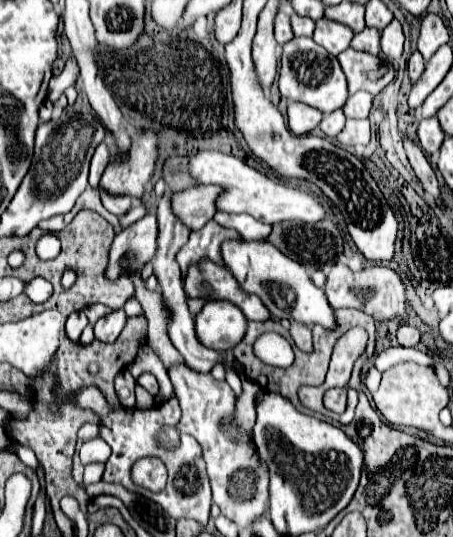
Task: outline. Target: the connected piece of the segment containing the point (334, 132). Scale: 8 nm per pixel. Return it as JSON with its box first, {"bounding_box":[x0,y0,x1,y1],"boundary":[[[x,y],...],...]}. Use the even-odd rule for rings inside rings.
{"bounding_box":[321,109,345,137],"boundary":[[[341,109],[325,115],[325,119],[321,121],[321,131],[327,135],[327,137],[337,137],[341,133],[341,129],[345,127],[345,115]]]}

